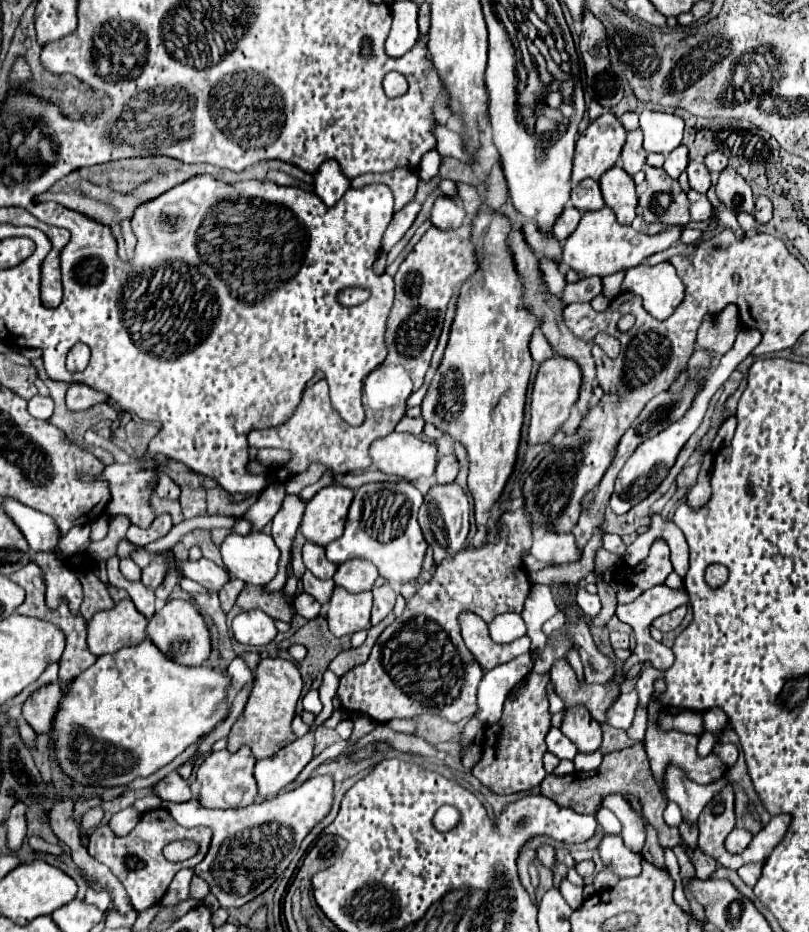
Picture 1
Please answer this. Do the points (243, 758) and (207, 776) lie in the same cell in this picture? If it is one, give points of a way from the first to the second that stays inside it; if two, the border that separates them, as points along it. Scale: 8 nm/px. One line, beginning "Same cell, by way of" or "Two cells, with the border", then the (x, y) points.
Same cell, by way of (225, 773)

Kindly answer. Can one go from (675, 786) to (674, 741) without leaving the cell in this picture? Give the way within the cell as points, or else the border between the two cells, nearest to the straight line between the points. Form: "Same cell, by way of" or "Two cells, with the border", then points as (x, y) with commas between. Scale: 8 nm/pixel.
Two cells, with the border (662, 785), (669, 766), (676, 766), (684, 772), (684, 775), (690, 781), (695, 781), (699, 784), (710, 784), (713, 780), (721, 779), (727, 772)

